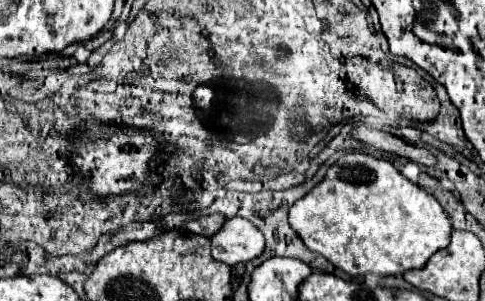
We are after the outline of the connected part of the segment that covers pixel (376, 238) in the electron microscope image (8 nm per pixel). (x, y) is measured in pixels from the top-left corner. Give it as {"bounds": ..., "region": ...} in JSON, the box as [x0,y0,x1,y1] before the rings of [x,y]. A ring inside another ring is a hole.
{"bounds":[288,153,452,277],"region":[[[344,153],[318,185],[290,207],[288,217],[292,229],[300,233],[300,239],[310,251],[324,255],[334,267],[352,277],[368,273],[396,275],[420,269],[438,249],[450,243],[452,233],[450,217],[426,189],[406,179],[388,159],[378,159],[368,153]]]}

